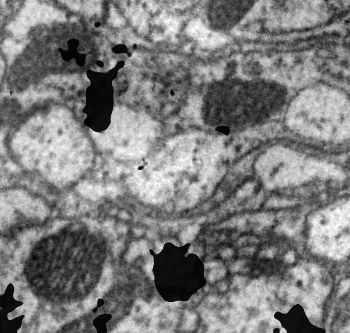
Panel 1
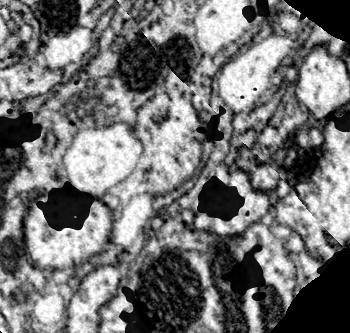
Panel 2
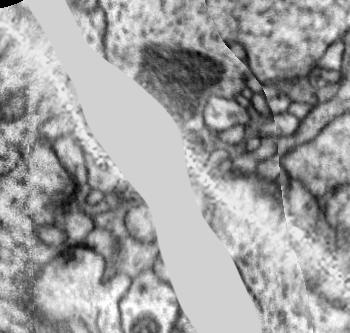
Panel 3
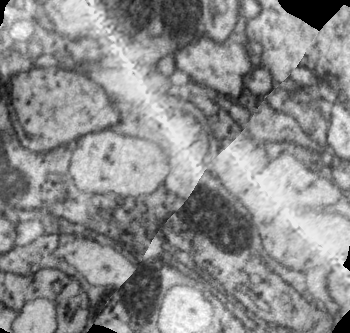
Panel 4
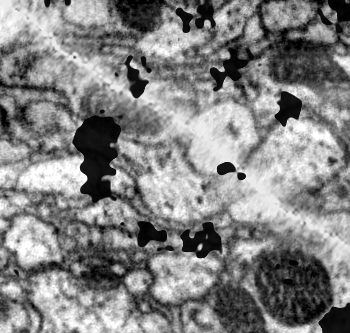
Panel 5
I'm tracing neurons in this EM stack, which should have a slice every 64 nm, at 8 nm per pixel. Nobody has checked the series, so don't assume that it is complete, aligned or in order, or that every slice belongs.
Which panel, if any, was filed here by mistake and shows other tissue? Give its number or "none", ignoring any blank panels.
3

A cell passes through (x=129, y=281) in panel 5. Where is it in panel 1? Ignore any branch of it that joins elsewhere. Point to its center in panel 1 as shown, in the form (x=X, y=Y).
(x=213, y=270)

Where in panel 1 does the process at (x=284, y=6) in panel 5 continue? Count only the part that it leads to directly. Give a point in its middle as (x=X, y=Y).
(x=88, y=2)

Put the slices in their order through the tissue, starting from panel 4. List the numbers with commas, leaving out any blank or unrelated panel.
4, 5, 2, 1

